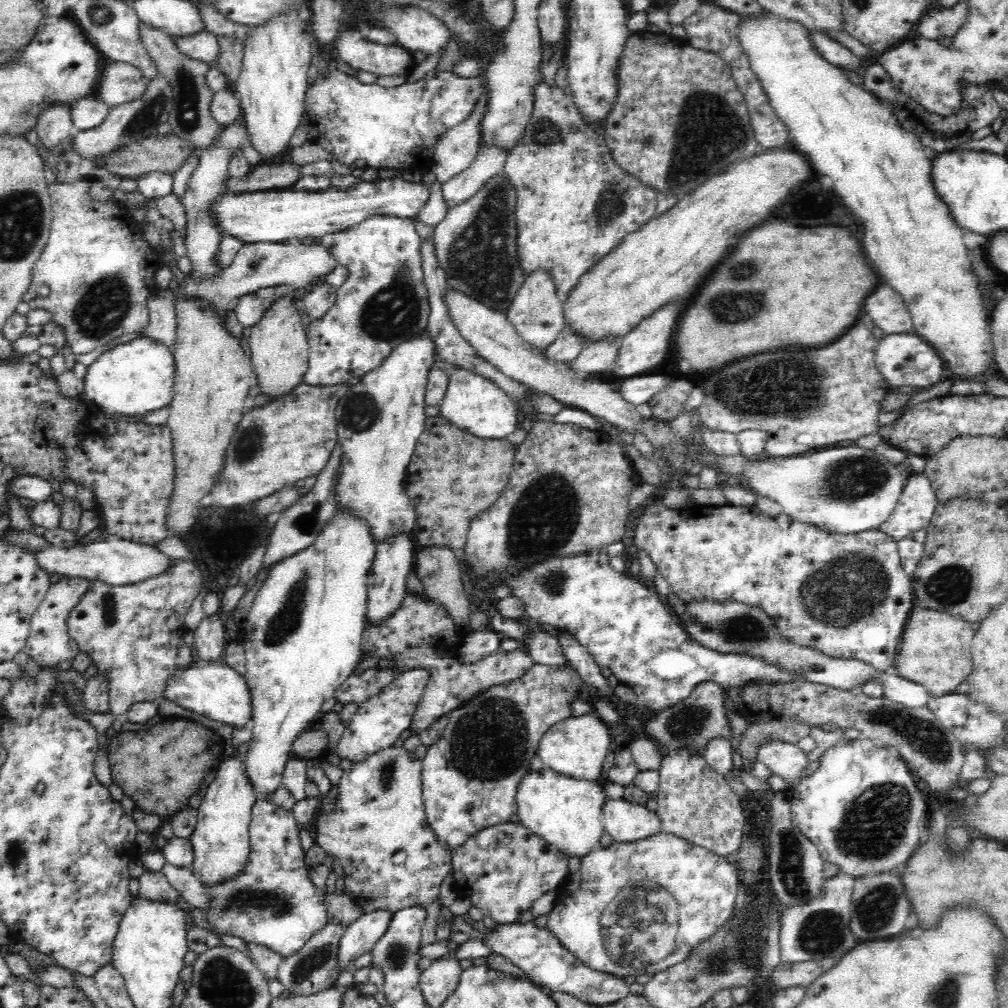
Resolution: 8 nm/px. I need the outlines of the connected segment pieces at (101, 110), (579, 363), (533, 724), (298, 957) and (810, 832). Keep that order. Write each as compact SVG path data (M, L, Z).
M84 97L74 101L70 106L75 131L86 131L96 128L106 118L109 106L96 98Z
M609 339L604 343L588 345L568 365L575 374L587 377L609 371L620 350L620 340Z
M534 663L532 668L526 672L521 679L513 680L512 683L502 684L502 686L496 686L488 688L484 692L478 693L466 704L463 704L460 708L454 709L449 712L449 723L444 728L438 742L430 745L426 753L426 757L421 761L421 778L422 778L422 795L423 805L425 808L425 816L429 822L429 826L437 834L437 839L441 841L442 845L446 845L446 848L453 850L458 845L464 844L468 838L475 833L481 832L484 828L495 826L496 824L502 824L504 821L509 821L513 814L517 814L517 804L515 800L515 793L518 790L518 784L522 781L522 778L531 771L530 761L537 755L539 740L543 737L545 732L554 726L558 721L566 720L570 717L570 703L579 698L580 691L584 685L584 681L578 676L578 673L572 669L569 665L564 668L558 668L557 666L544 666L542 664Z
M326 924L319 928L298 952L282 958L276 976L289 996L312 996L336 985L341 972L341 938L346 928L347 925Z
M863 737L857 739L844 739L841 738L832 748L828 748L822 756L819 758L820 764L818 764L818 770L799 781L798 784L794 785L794 788L786 791L785 797L789 800L790 811L791 811L791 822L794 827L798 827L800 832L804 833L812 844L820 851L820 856L824 861L832 862L836 864L842 872L858 878L864 875L879 873L882 871L896 871L898 870L899 864L905 863L911 858L912 854L917 850L918 844L921 840L918 838L923 837L923 829L920 828L920 818L924 816L928 810L926 800L917 788L910 772L908 772L907 764L901 760L894 760L887 754L887 750L884 747L876 747L875 743Z

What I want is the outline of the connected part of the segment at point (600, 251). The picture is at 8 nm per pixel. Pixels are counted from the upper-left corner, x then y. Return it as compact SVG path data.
M544 80L532 89L533 113L523 135L509 150L503 172L517 192L514 221L518 238L518 261L525 278L536 269L549 270L557 296L565 303L583 274L590 271L606 253L616 248L622 239L637 231L657 211L657 189L647 185L633 173L626 172L614 160L606 144L605 125L585 120L576 105L570 86L558 88Z

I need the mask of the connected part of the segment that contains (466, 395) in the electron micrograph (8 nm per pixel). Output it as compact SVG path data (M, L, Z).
M438 359L434 360L431 368L440 368L447 372L449 383L439 406L439 415L446 419L447 423L482 439L500 440L515 432L519 426L516 406L493 380Z

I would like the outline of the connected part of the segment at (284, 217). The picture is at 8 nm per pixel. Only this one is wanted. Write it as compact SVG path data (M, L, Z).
M402 179L362 181L346 190L328 188L322 192L294 191L291 188L276 191L228 193L215 198L203 214L207 215L220 235L230 235L243 243L282 243L290 238L320 240L321 236L346 232L373 213L385 213L413 219L428 202L430 189L426 182L413 183Z

